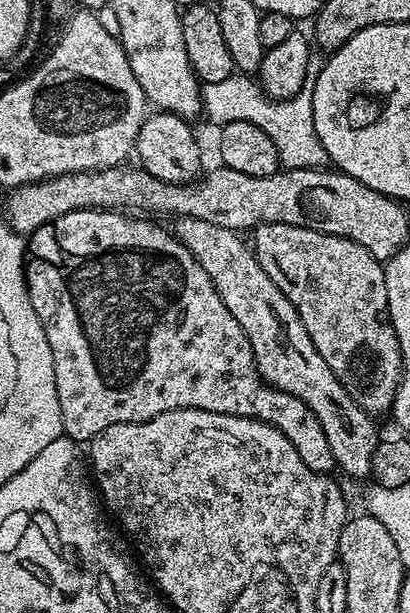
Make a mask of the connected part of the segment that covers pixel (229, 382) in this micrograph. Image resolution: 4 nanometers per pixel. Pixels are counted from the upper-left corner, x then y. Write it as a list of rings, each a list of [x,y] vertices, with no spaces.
[[[74,210],[65,216],[56,218],[53,223],[55,242],[64,254],[63,262],[31,262],[25,266],[27,276],[27,291],[29,300],[33,304],[33,312],[37,312],[37,320],[41,320],[41,328],[45,328],[45,340],[49,340],[49,348],[53,351],[53,372],[57,376],[57,400],[61,400],[61,420],[63,433],[66,437],[80,444],[90,443],[105,428],[113,424],[129,424],[130,422],[144,422],[153,420],[153,416],[161,416],[161,412],[174,410],[204,410],[218,414],[232,414],[242,418],[258,418],[260,422],[267,422],[276,426],[297,448],[297,456],[305,460],[305,464],[318,474],[331,474],[336,469],[333,460],[333,448],[329,432],[321,428],[321,420],[297,400],[297,396],[289,396],[280,390],[273,390],[257,372],[257,364],[253,356],[253,348],[237,320],[233,320],[233,312],[225,308],[221,296],[217,296],[217,288],[209,280],[205,268],[197,264],[197,260],[175,238],[170,229],[162,230],[151,222],[146,222],[143,216],[128,216],[123,212],[113,210]]]

